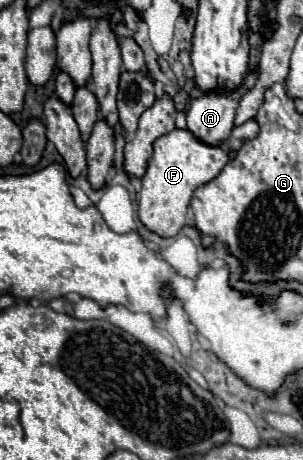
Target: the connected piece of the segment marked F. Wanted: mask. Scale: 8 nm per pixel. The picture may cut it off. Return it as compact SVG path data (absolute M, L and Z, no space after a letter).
M252 119L240 127L232 129L232 135L226 143L220 147L208 147L194 139L190 131L174 129L172 133L156 139L154 143L154 155L148 163L146 175L142 177L142 195L138 205L138 217L142 225L160 235L160 237L176 237L178 231L186 225L186 215L190 207L190 199L198 187L212 181L228 163L228 151L238 151L248 139L254 139L258 135L260 127Z

